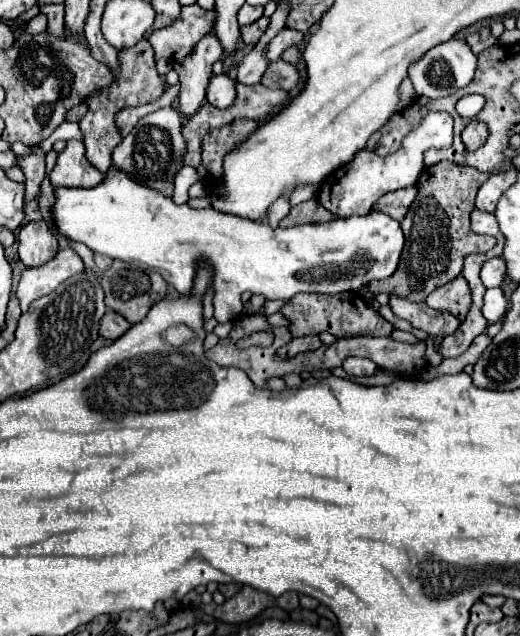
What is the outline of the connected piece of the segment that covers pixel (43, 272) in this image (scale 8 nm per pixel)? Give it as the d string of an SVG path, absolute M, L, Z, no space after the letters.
M70 247L60 249L58 255L50 259L48 263L44 263L42 267L24 269L18 289L16 289L16 297L20 299L22 313L28 311L28 305L34 299L40 299L52 293L60 283L64 283L68 277L80 271L84 271L84 263Z

